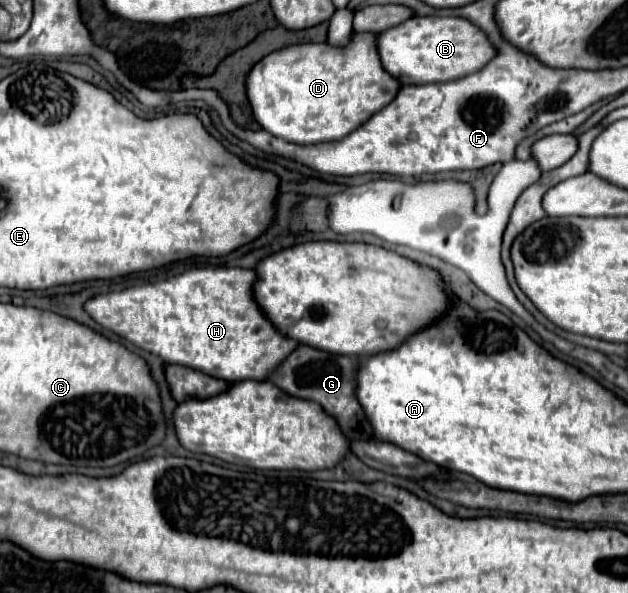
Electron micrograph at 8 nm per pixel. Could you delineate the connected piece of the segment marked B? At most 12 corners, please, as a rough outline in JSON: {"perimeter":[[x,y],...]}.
{"perimeter":[[412,17],[376,47],[400,85],[466,77],[492,59],[462,17]]}

